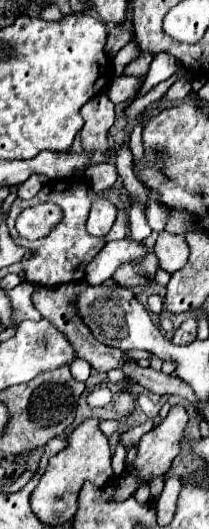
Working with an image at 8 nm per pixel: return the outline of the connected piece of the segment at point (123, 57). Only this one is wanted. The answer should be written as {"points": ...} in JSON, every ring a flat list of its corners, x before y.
{"points":[[136,42,126,44,126,46,118,52,118,56,114,58,114,72,116,72,116,76,122,76,124,66,126,66,128,62,132,62,138,54,140,54,140,48,138,48,138,44,136,44]]}

